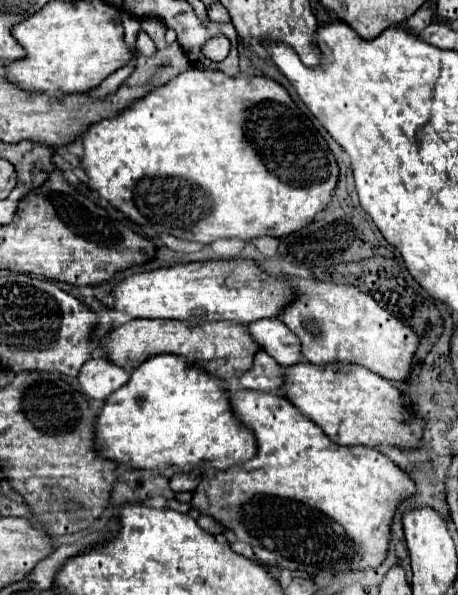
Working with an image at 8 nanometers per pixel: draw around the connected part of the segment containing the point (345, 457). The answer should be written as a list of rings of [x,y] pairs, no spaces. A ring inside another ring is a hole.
[[[241,390],[241,392],[231,392],[231,404],[233,404],[235,416],[239,416],[239,420],[253,430],[253,434],[257,438],[259,452],[255,454],[255,458],[251,458],[245,464],[247,470],[207,470],[203,474],[203,480],[201,480],[199,488],[195,490],[195,496],[193,496],[193,502],[191,502],[193,508],[197,508],[201,514],[213,516],[225,528],[235,532],[237,540],[251,544],[253,550],[255,550],[255,558],[265,566],[301,570],[301,572],[307,572],[309,576],[315,576],[319,572],[347,572],[347,570],[377,568],[387,558],[389,538],[391,538],[391,524],[393,524],[393,516],[395,516],[397,506],[403,500],[407,500],[409,496],[415,494],[415,482],[409,478],[409,474],[405,470],[401,470],[395,462],[391,462],[387,456],[377,452],[375,448],[367,448],[367,446],[353,448],[353,446],[335,444],[333,440],[329,440],[329,436],[315,422],[311,422],[307,416],[303,416],[283,394],[263,394],[263,392]]]

